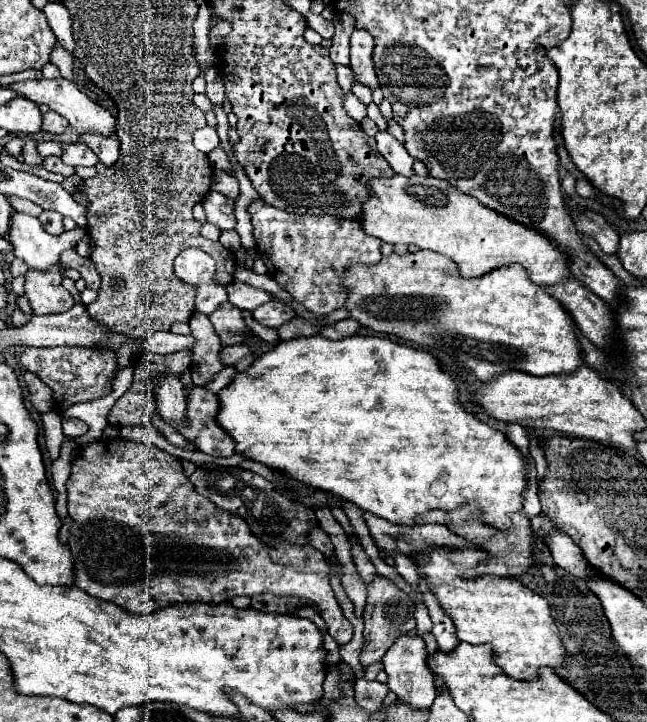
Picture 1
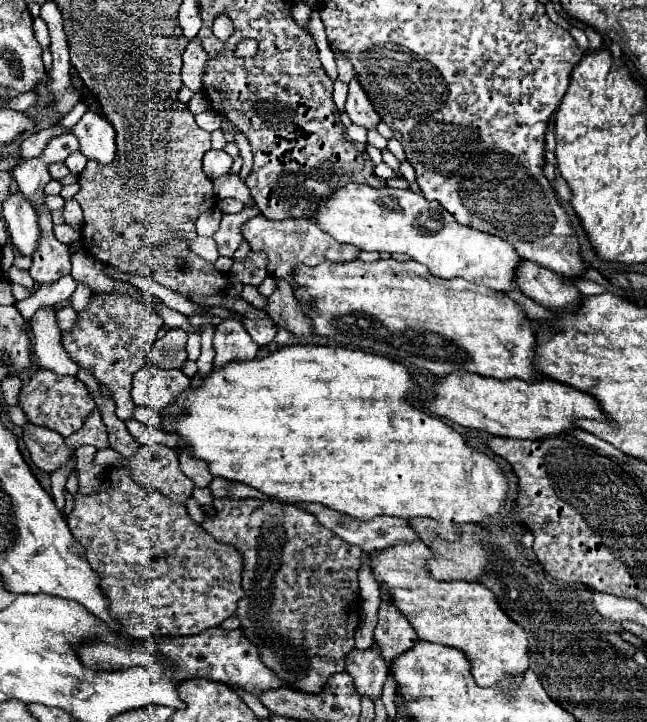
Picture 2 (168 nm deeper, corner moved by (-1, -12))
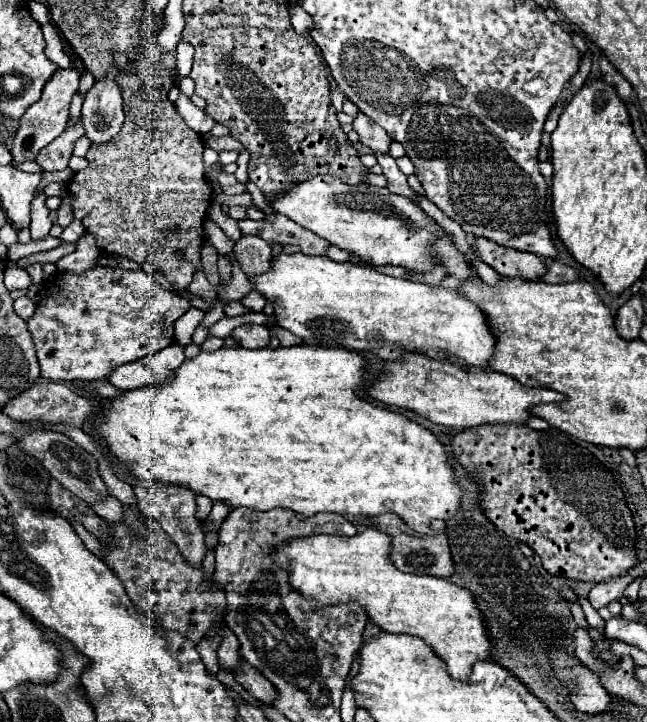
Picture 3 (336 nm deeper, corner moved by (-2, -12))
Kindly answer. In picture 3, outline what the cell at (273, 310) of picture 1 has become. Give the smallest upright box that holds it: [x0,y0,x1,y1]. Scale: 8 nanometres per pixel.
[231,324,269,348]

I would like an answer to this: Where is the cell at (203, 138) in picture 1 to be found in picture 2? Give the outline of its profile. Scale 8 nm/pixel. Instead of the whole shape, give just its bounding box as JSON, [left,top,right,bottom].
[204,150,232,180]

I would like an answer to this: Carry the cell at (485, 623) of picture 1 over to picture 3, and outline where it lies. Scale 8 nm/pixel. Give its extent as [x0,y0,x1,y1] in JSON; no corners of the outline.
[275,528,493,680]

